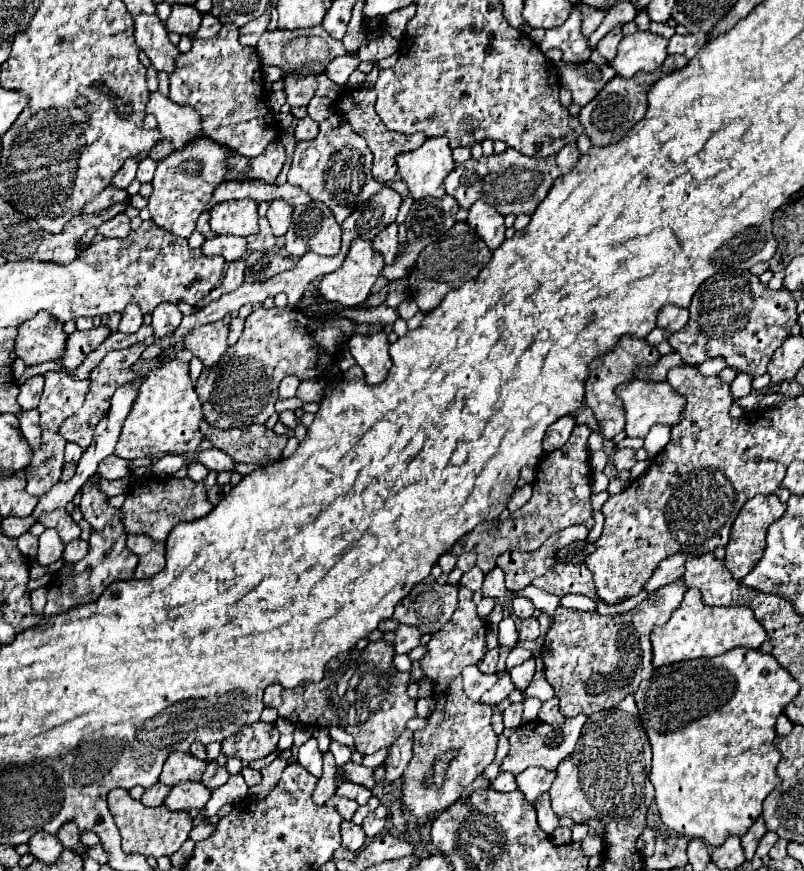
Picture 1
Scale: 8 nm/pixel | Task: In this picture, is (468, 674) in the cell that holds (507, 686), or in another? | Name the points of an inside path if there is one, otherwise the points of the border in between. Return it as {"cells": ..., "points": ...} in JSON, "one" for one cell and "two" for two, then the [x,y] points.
{"cells":"two","points":[[480,701],[482,694],[490,690],[490,688],[492,688],[492,686],[494,686],[494,684],[498,682],[498,680],[500,679],[500,675]]}

